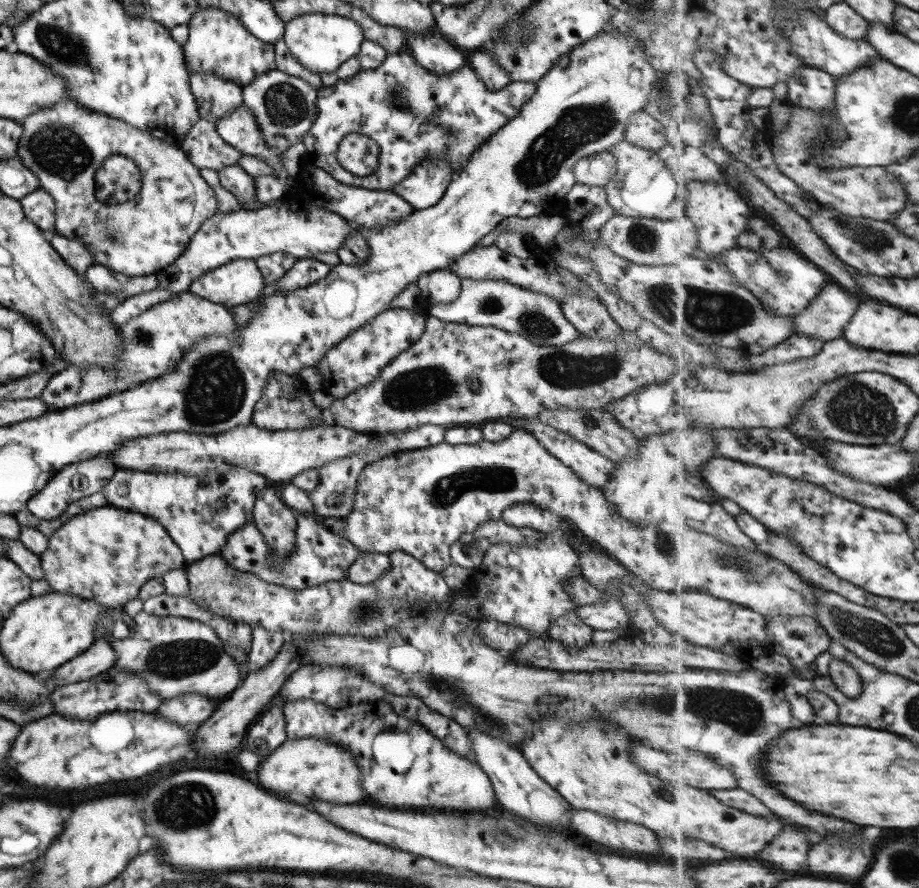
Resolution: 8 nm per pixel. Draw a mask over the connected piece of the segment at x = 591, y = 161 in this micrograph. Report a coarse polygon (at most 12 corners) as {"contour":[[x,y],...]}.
{"contour":[[609,151],[589,154],[572,167],[576,182],[605,186],[615,171]]}

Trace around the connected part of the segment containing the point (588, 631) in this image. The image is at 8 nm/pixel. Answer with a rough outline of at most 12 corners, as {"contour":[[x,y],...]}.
{"contour":[[575,607],[552,621],[546,634],[567,647],[587,647],[592,629]]}

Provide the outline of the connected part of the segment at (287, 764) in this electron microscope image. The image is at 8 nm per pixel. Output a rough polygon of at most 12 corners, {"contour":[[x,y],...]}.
{"contour":[[286,740],[260,762],[259,786],[331,804],[363,802],[347,748]]}

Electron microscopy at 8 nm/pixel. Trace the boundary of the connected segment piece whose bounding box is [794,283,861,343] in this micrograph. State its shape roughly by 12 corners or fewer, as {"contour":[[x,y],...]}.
{"contour":[[828,283],[794,317],[796,332],[841,338],[859,303]]}

